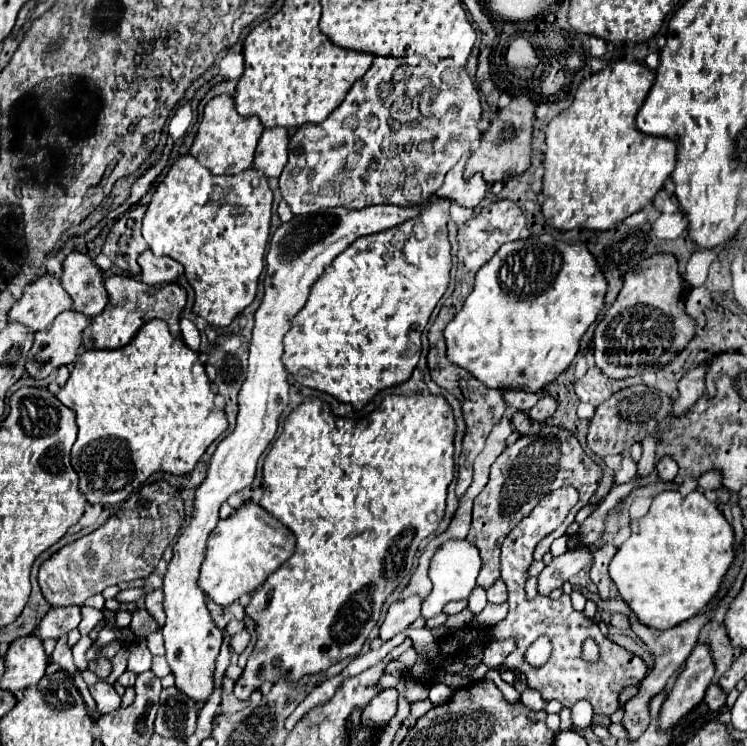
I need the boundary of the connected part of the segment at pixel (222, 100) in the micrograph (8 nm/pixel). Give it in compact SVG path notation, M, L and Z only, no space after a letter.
M221 94L209 100L203 110L203 118L195 134L195 142L191 146L191 156L195 156L199 164L209 168L209 172L213 172L215 176L223 176L223 174L233 176L253 166L253 154L261 134L263 134L263 126L257 120L257 116L249 116L249 118L239 116L233 98Z

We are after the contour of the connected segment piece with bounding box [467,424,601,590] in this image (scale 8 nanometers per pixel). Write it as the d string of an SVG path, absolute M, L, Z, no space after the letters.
M541 424L541 430L535 436L523 436L513 446L505 448L499 460L491 466L491 476L485 490L481 490L473 504L473 522L467 540L473 540L483 560L477 586L487 590L499 580L501 540L537 506L547 492L553 492L565 484L573 484L579 490L579 504L575 508L577 512L595 494L599 482L601 468L583 452L579 440L565 428Z

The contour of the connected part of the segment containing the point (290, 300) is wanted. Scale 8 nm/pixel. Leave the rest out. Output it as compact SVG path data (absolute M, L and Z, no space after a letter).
M393 204L367 206L361 210L333 208L315 212L309 216L295 216L291 222L281 224L269 242L267 252L267 272L265 272L265 296L255 312L255 328L249 352L249 372L247 380L239 392L239 414L235 430L225 436L217 450L213 452L207 468L205 480L195 490L191 520L185 524L183 532L173 544L173 558L163 576L165 594L165 614L167 622L161 628L165 638L167 662L171 674L175 676L175 688L189 696L195 704L205 704L213 694L215 682L215 658L221 650L223 636L213 624L211 614L205 604L205 596L197 586L197 574L205 560L207 538L217 524L221 504L235 492L251 486L255 478L255 468L259 456L265 452L269 442L277 432L277 420L289 404L289 384L287 372L281 362L283 356L283 336L289 330L293 316L305 304L311 284L321 276L323 268L333 262L333 258L353 244L361 236L377 234L393 228L409 218L415 218L421 206L401 208Z

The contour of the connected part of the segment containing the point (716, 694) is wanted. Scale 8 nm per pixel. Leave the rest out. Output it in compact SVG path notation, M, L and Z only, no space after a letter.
M711 684L709 688L707 688L707 692L705 692L705 704L709 706L709 710L713 710L713 712L717 712L717 710L721 710L723 706L725 706L725 692L717 686L717 684Z

